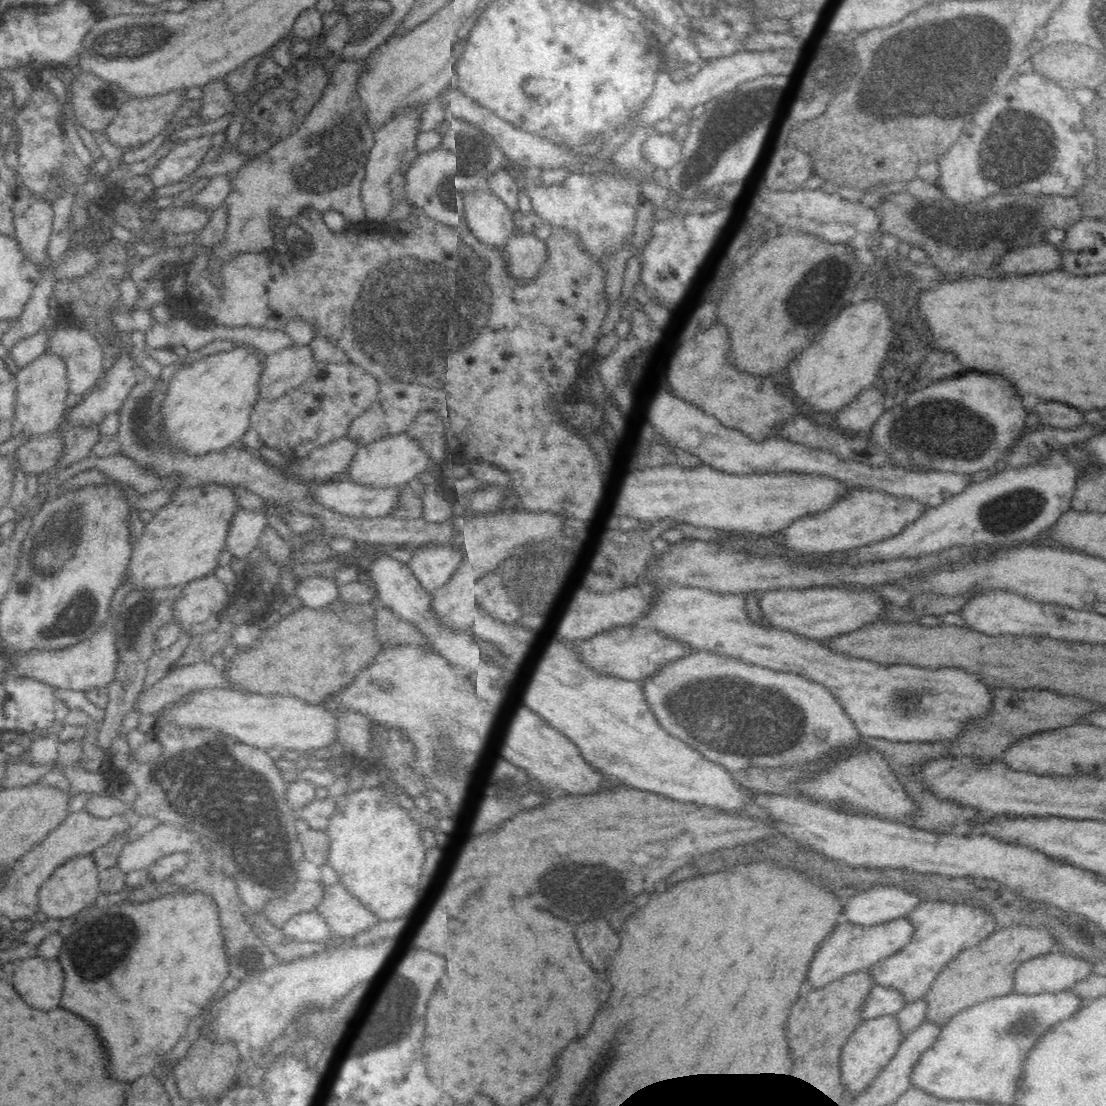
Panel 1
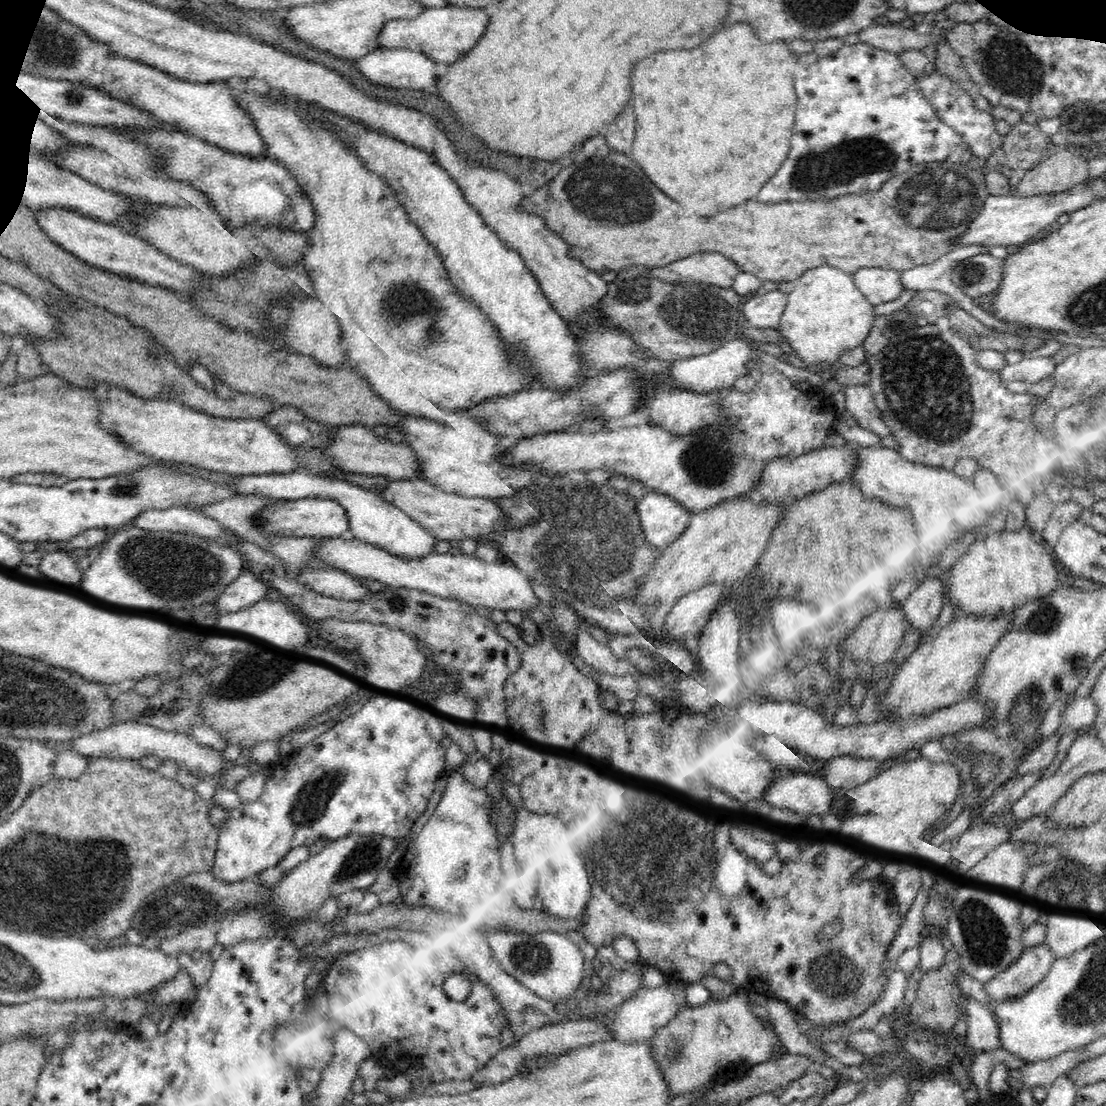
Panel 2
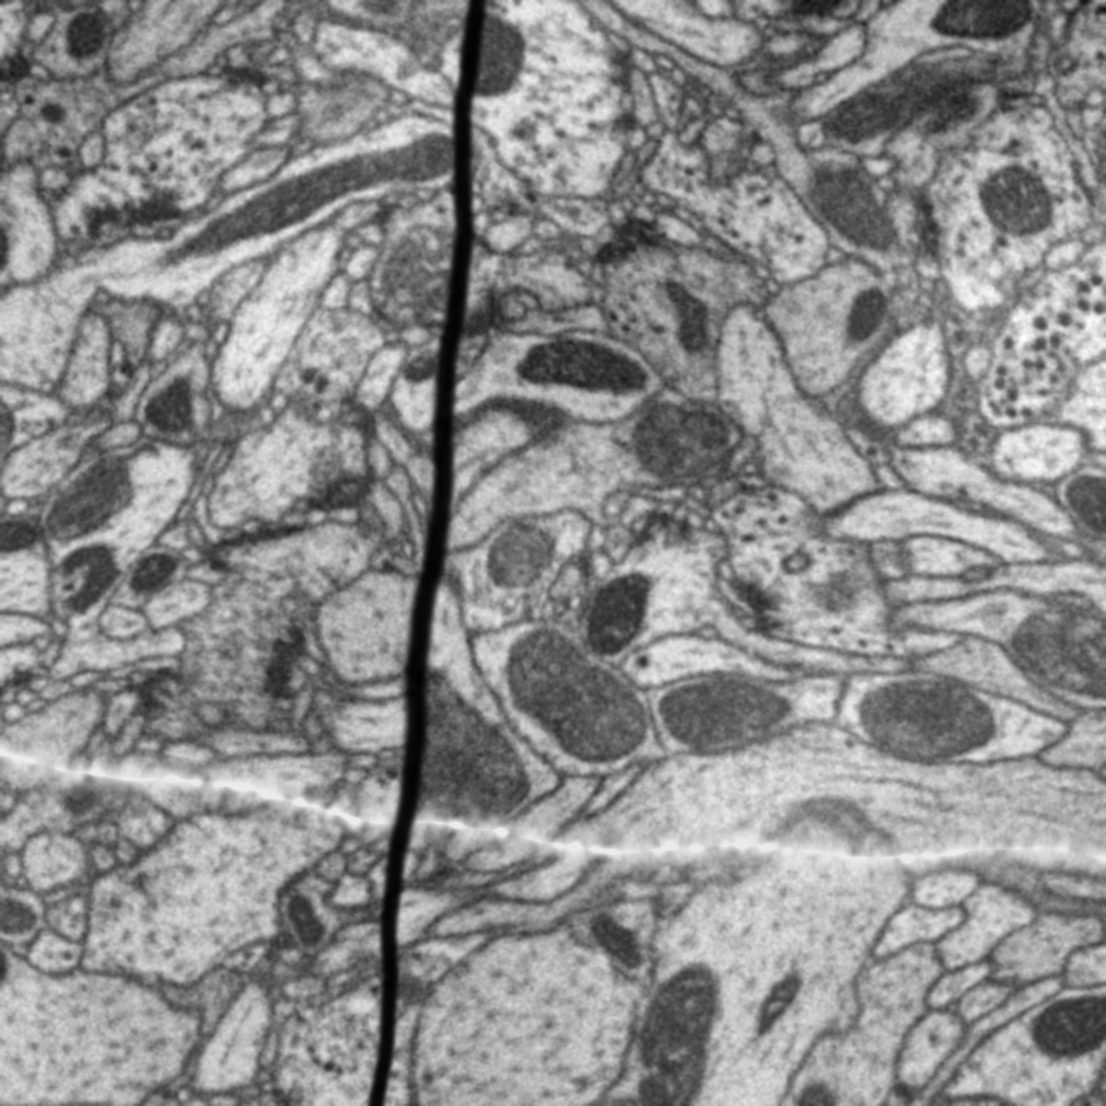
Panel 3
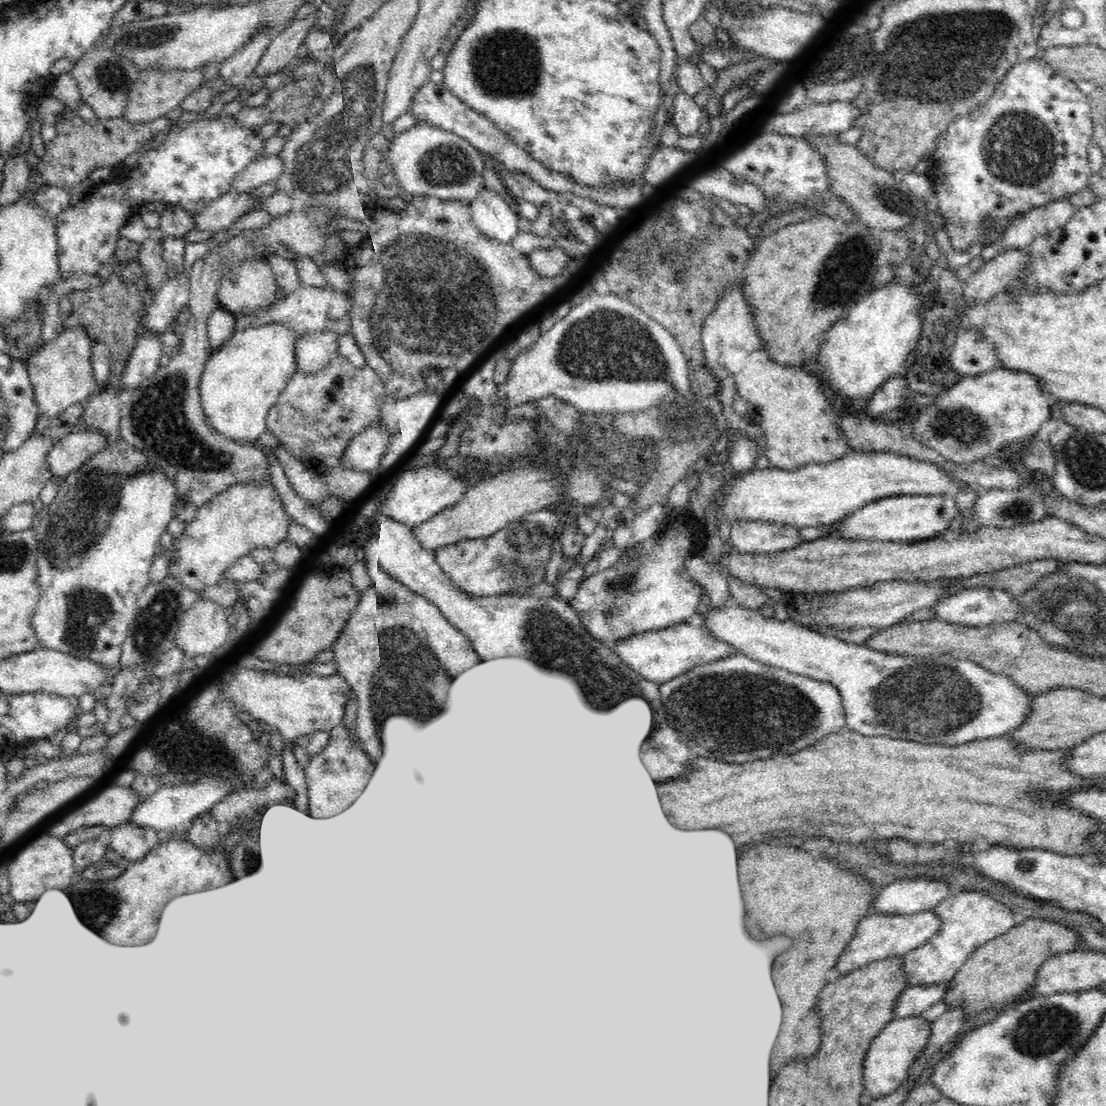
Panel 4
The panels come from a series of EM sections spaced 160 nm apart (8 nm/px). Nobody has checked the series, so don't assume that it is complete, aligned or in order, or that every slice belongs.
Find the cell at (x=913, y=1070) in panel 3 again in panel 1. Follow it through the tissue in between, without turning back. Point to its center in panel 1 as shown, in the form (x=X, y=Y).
(x=875, y=1042)

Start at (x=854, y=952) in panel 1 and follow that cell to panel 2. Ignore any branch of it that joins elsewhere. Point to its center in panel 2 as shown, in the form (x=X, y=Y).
(x=437, y=33)

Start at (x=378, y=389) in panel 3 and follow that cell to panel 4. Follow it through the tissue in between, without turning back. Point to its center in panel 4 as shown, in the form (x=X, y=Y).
(x=362, y=454)

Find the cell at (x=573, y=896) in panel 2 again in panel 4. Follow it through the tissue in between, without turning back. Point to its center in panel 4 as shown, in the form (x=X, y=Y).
(x=496, y=220)

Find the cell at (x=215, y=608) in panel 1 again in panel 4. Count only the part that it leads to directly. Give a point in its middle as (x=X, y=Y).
(x=206, y=627)

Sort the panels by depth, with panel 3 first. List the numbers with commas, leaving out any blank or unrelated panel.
3, 4, 1, 2

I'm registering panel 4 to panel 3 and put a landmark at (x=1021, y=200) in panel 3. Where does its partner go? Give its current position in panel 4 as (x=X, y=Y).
(x=1027, y=147)

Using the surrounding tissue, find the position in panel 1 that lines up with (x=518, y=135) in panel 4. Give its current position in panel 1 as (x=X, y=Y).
(x=515, y=123)

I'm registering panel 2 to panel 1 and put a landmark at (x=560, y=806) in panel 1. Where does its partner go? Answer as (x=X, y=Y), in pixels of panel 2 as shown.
(x=604, y=270)

